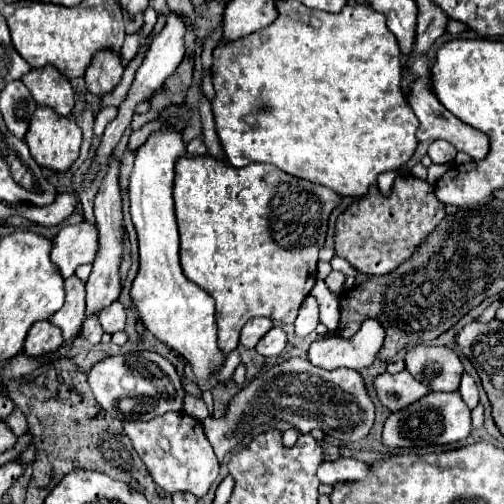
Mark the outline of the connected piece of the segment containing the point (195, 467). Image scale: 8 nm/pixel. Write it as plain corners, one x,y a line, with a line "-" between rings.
165,413
163,417
151,419
151,421
129,421
125,423
125,433
129,435
133,448
145,464
147,470
157,485
169,492
189,492
193,493
197,499
201,499
209,487
213,485
217,473
219,473
219,463
215,461
215,453
203,433
203,427
199,419
185,415
185,413

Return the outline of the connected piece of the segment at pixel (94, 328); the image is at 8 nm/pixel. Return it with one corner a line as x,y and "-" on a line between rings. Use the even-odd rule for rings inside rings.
93,313
87,317
87,321
83,321
83,337
89,343
99,343
103,335
103,329
99,325
99,313

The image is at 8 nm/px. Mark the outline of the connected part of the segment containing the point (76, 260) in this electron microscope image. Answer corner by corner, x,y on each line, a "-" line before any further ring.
89,221
75,225
65,225
51,249
51,261
61,269
61,275
67,279
83,263
93,263
99,251
99,229

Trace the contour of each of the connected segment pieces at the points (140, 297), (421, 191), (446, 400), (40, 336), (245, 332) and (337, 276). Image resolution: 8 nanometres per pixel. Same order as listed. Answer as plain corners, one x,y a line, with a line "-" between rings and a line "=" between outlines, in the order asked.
161,129
137,149
135,167
129,183
131,217
139,235
139,273
131,287
143,325
165,345
179,351
193,367
199,379
207,379
219,371
225,357
217,349
215,301
193,281
189,281
179,265
179,233
173,213
173,173
175,159
185,155
185,143
179,131
=
399,175
391,197
371,187
367,197
349,205
335,225
335,255
347,259
365,275
383,275
407,261
423,237
431,233
445,217
443,203
435,197
433,187
413,175
=
431,391
415,405
409,405
399,413
389,415
383,429
383,443
387,447
429,447
461,441
469,433
471,433
471,409
465,405
459,391
453,393
=
39,321
39,323
31,325
23,351
29,357
41,357
45,353
57,351
63,343
65,343
65,339
63,339
59,327
55,327
49,321
=
255,317
255,319
247,321
245,327
241,329
241,345
243,345
245,349
253,349
253,347
259,343
259,339
261,339
271,327
273,327
273,323
271,323
271,319
267,319
267,317
=
331,271
331,273
325,277
325,283
327,283
327,287
329,287
333,293
341,293
341,291
343,291
343,281
345,281
345,275
339,273
339,271

